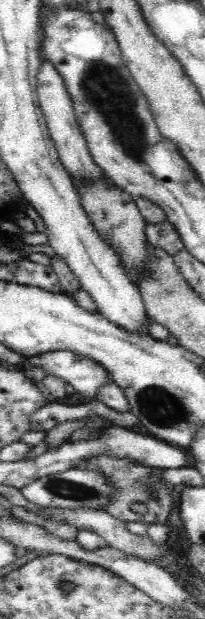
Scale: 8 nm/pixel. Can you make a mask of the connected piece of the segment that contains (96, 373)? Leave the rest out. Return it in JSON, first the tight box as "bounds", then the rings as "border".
{"bounds":[28,351,110,399],"border":[[[74,351],[44,352],[28,357],[32,366],[42,367],[47,374],[54,375],[72,385],[82,397],[95,399],[98,388],[110,382],[108,371],[88,357]]]}

